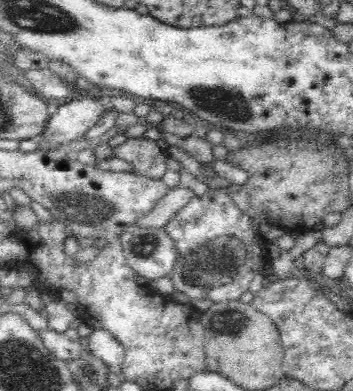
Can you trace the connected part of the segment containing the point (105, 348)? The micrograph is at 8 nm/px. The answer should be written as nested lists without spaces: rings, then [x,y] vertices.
[[[93,328],[87,339],[89,341],[88,347],[94,357],[98,357],[114,371],[120,370],[124,363],[125,349],[112,334],[102,328]]]

